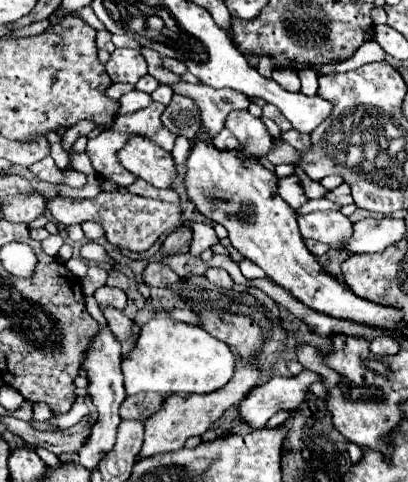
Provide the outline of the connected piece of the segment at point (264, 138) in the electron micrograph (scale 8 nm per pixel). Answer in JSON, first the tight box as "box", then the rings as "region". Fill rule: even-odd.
{"box":[226,110,272,158],"region":[[[234,110],[226,118],[226,128],[240,142],[240,156],[244,158],[264,158],[270,152],[272,136],[268,134],[264,122],[254,118],[248,110]]]}

